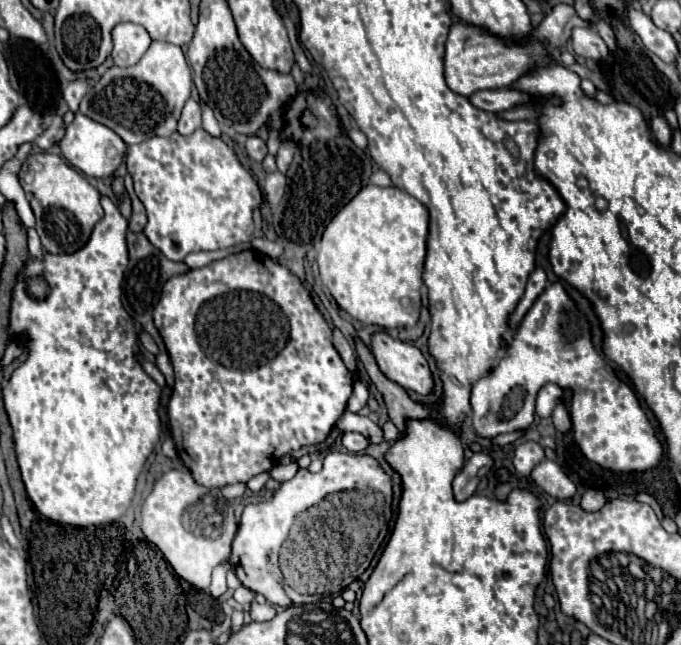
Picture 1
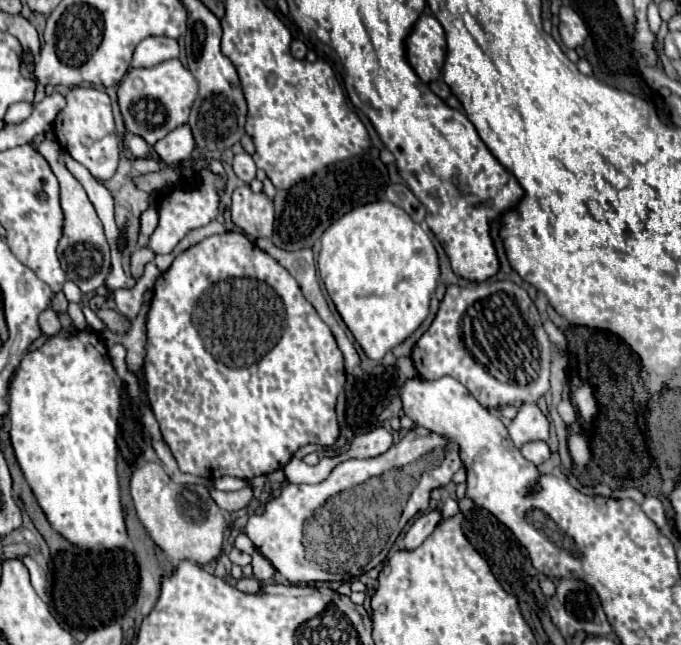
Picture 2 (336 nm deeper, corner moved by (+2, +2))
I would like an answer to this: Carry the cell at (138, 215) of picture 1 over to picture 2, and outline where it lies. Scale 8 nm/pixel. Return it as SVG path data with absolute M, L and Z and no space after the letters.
M150 206L148 210L142 212L140 216L140 236L138 236L138 246L146 246L148 238L152 234L152 230L156 228L158 222L158 214L156 214L156 206Z

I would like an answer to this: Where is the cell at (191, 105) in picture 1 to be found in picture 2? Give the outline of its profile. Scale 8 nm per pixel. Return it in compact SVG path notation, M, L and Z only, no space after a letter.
M188 124L178 126L176 130L172 130L168 136L164 136L160 142L154 144L154 150L158 152L158 156L166 162L166 164L174 164L174 162L182 162L186 160L192 150L194 150L194 136Z

